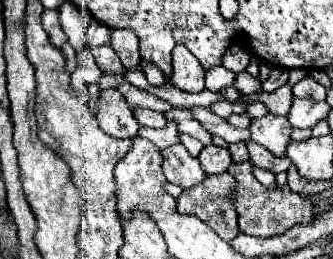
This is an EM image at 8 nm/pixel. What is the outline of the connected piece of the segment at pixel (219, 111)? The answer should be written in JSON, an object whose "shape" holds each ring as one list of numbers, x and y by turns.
{"shape":[[214,102,210,106,210,110,220,116,220,118,228,118,228,114,246,114,246,106,248,104,232,104,232,102]]}

